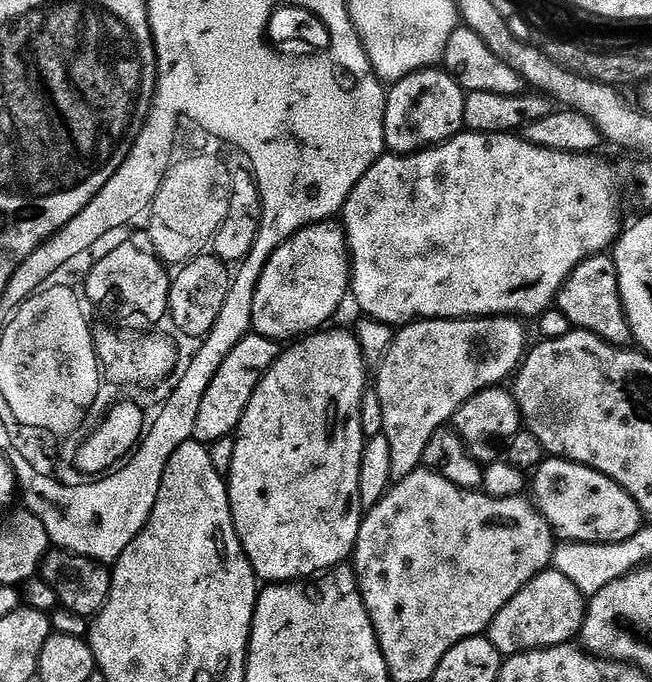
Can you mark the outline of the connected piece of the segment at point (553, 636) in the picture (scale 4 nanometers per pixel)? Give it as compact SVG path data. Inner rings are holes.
M545 570L538 573L525 588L518 590L518 594L514 594L514 598L510 598L510 602L506 602L502 610L498 610L498 614L490 622L486 639L504 658L523 652L537 652L540 648L557 648L559 644L567 644L579 637L580 630L584 627L585 611L586 598L580 593L578 586L574 586L574 582L570 582L570 578L566 578L561 572Z

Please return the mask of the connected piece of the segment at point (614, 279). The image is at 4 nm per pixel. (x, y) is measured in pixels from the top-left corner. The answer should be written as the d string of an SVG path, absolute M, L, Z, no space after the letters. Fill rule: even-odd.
M601 254L583 260L569 274L567 282L560 287L554 301L555 307L571 322L573 329L593 332L607 344L628 346L633 343L632 327L624 313L624 303L618 286L618 270L611 255Z

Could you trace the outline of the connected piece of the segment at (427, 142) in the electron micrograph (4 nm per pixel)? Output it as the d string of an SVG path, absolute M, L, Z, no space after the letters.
M433 66L421 72L412 72L406 78L395 81L386 92L386 110L384 111L384 147L389 153L398 156L411 156L414 152L425 151L437 144L453 140L465 131L466 93L460 83L446 70Z

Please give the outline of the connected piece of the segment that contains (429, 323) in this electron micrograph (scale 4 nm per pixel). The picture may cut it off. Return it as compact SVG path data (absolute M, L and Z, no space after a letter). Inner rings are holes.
M489 316L487 318L461 318L459 320L417 320L410 324L405 324L395 333L395 339L387 348L384 360L381 361L376 376L376 396L380 399L380 420L384 423L382 428L383 436L390 442L390 470L392 471L393 481L401 480L417 471L423 465L424 451L426 450L426 442L430 442L430 438L437 430L445 427L451 421L456 412L472 397L476 392L483 391L484 388L491 388L499 385L500 380L504 380L513 375L519 369L525 355L524 348L524 328L519 319L510 316Z

